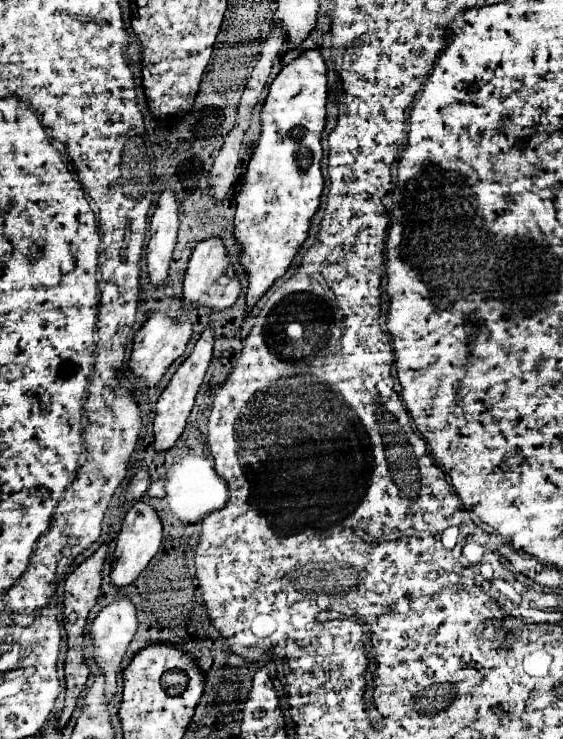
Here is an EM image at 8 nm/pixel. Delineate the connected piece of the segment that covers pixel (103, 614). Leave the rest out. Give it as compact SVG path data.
M118 596L114 602L110 602L108 606L104 606L100 610L100 614L96 616L92 628L90 628L90 634L94 638L94 658L96 658L96 664L100 666L100 670L106 674L106 682L108 682L108 696L114 694L116 690L116 672L118 672L118 666L136 634L136 628L138 628L138 620L136 620L136 606L134 602L128 598L128 596Z

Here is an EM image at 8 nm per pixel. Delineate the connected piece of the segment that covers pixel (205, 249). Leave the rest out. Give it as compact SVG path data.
M212 236L198 242L190 256L186 276L184 276L184 294L182 294L184 304L196 302L196 304L206 304L212 310L224 310L236 302L238 294L240 294L240 280L234 272L234 266L230 264L228 248L222 236Z

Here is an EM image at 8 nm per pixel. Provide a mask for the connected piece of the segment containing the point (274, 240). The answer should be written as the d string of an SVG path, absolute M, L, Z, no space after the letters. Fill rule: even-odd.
M314 46L310 50L304 50L298 58L288 62L278 76L274 78L270 92L266 96L266 102L260 112L260 124L262 132L254 146L244 182L240 186L240 192L236 194L236 222L234 222L234 236L238 244L242 244L242 264L248 272L248 312L256 304L256 300L272 286L276 278L280 278L286 268L290 266L294 254L298 252L300 244L308 236L310 218L318 210L320 194L324 188L324 178L320 170L322 160L322 146L320 136L326 126L326 94L328 94L328 82L326 82L326 62L322 58L322 48Z

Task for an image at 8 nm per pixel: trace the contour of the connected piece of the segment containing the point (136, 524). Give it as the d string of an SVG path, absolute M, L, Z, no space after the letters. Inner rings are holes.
M134 502L134 506L128 510L122 530L118 534L116 550L114 550L114 562L112 562L112 584L114 586L128 586L132 584L138 574L148 566L148 562L156 556L162 542L162 520L158 512L148 502Z

